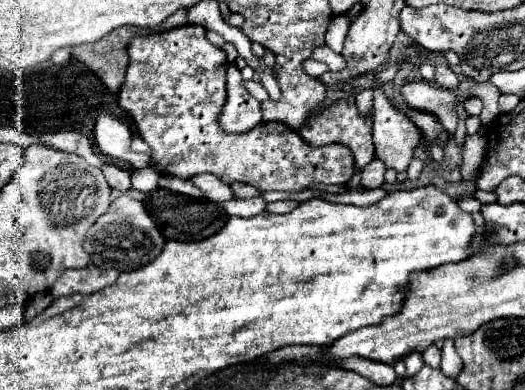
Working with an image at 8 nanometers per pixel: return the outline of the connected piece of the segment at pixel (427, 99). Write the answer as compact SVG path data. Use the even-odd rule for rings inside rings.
M417 81L417 83L405 83L401 87L401 95L403 101L413 107L413 109L427 109L431 113L435 113L445 131L449 133L449 137L455 137L455 129L457 129L457 113L455 113L455 103L459 101L459 95L453 95L451 91L441 91L439 87L425 83L425 81Z

